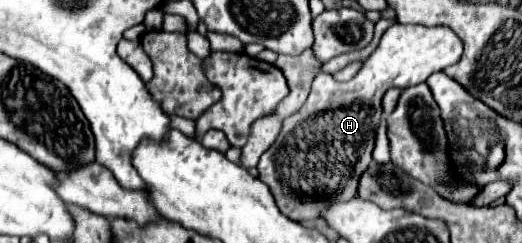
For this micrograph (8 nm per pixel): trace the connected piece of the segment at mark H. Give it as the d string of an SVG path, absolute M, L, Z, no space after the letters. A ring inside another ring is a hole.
M404 26L388 28L378 48L366 58L358 74L348 82L338 82L332 74L318 74L312 82L306 104L296 116L282 120L282 130L273 145L260 157L258 178L270 186L280 212L294 222L322 218L322 212L334 202L352 200L358 192L362 174L372 162L376 130L382 118L382 98L390 88L410 88L444 66L458 62L462 42L452 30ZM278 152L278 162L275 154Z

